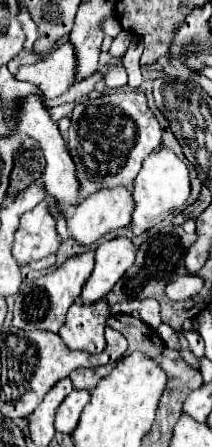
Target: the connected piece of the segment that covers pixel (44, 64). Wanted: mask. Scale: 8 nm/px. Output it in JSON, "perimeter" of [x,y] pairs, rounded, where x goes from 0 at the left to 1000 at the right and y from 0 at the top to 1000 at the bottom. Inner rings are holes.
{"perimeter":[[[302,96],[217,132],[198,132],[160,145],[94,150],[75,172],[94,181],[160,186],[217,221],[264,221],[349,190],[358,141],[368,141],[368,132],[358,132],[349,101]]]}

